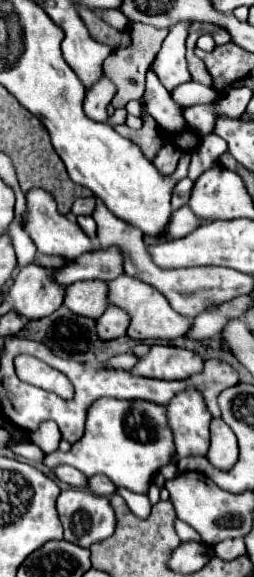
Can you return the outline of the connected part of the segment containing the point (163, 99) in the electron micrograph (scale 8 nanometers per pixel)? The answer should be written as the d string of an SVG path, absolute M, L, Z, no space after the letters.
M148 72L146 76L146 90L140 102L164 131L178 133L180 130L181 132L185 130L186 120L182 116L182 108L164 90L154 72Z

